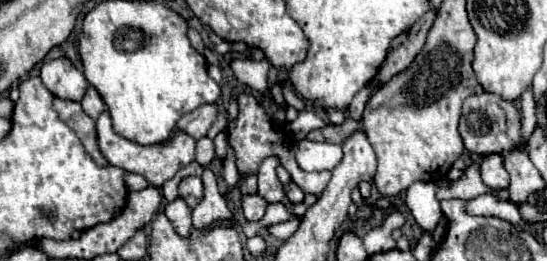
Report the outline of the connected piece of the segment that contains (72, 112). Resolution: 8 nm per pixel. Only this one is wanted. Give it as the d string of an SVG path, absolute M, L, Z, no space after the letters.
M54 97L52 105L54 105L56 113L60 115L60 119L80 137L84 149L94 157L94 161L98 165L106 165L106 159L102 157L102 153L98 149L94 119L84 113L82 105L76 101L66 101L66 99L58 99L58 97Z

